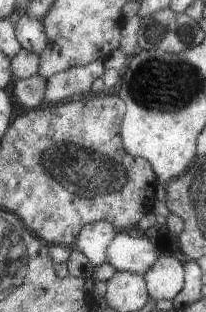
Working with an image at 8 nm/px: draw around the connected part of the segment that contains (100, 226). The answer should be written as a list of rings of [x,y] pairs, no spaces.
[[[97,220],[88,223],[77,235],[76,247],[94,265],[103,265],[108,262],[107,247],[112,241],[117,229],[109,222]]]

